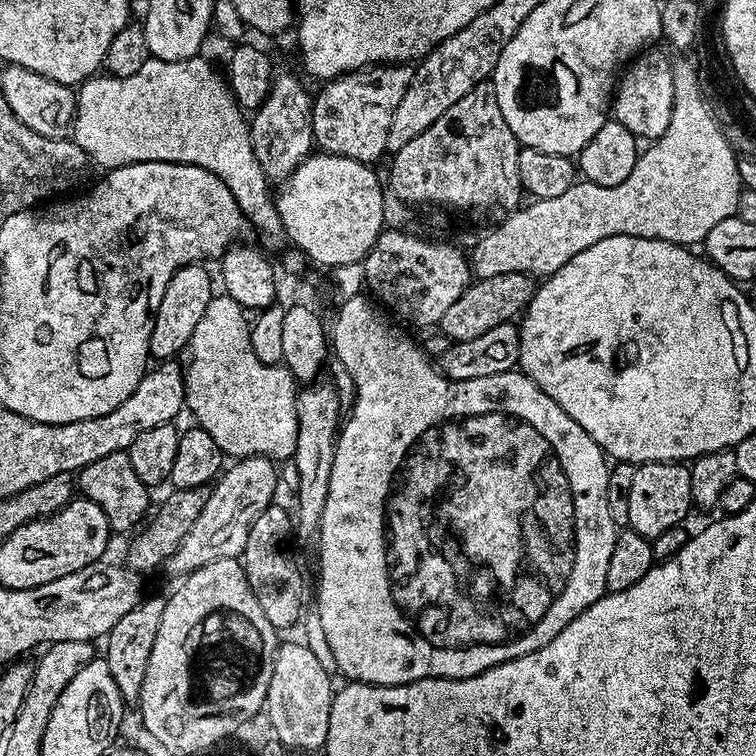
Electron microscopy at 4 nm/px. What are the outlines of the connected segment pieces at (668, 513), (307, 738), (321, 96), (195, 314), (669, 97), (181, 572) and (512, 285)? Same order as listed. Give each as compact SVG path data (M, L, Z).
M650 462L637 467L634 482L630 485L630 518L627 527L652 541L658 538L658 534L670 530L670 526L684 524L688 511L693 511L693 508L690 467L687 463Z
M283 641L277 645L264 714L265 717L268 716L275 739L287 749L323 749L334 695L332 681L333 677L324 671L317 657L304 642Z
M377 64L327 81L312 102L315 147L321 152L375 165L375 160L388 152L390 122L394 122L394 110L398 110L398 102L402 102L402 94L410 86L412 73L408 64Z
M203 263L187 264L182 266L174 274L174 278L170 278L170 283L166 286L166 294L162 294L162 302L158 302L158 310L154 318L154 330L150 330L150 350L149 357L156 362L168 362L180 351L187 349L191 345L194 338L194 330L198 330L198 321L202 319L202 314L206 314L206 306L210 306L214 295L212 289L212 280L214 284L214 276L207 272Z
M645 51L623 69L610 105L610 112L614 119L622 122L622 126L626 126L626 130L630 130L644 142L651 142L658 139L667 130L670 126L670 114L674 110L674 78L672 77L672 65L669 57L666 58L662 53L656 51Z
M246 456L233 464L236 464L233 468L225 467L211 485L202 514L198 514L190 534L182 538L178 550L169 558L166 571L175 578L189 576L194 570L210 566L210 562L218 562L222 558L235 560L243 557L254 518L258 518L258 514L273 503L277 468L273 461L266 456Z
M521 272L497 274L495 278L469 283L468 289L460 295L458 302L452 303L446 314L442 314L438 331L449 336L454 342L470 342L470 338L479 338L486 334L486 330L494 330L494 326L511 324L527 308L537 287L537 281L533 277Z

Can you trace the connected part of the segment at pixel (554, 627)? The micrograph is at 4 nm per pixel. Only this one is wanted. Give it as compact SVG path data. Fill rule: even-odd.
M357 294L347 297L343 303L336 321L330 324L330 348L344 363L356 387L356 401L352 404L352 417L343 421L336 437L330 490L326 494L326 510L322 510L318 537L320 589L314 603L339 675L348 676L344 678L357 684L378 686L413 684L416 680L434 678L461 680L546 646L606 592L606 569L610 566L618 525L610 518L610 506L606 502L610 464L603 450L554 398L546 395L523 372L513 370L486 378L449 380L438 371L423 347L399 328L399 323L392 324L393 317L375 299Z

